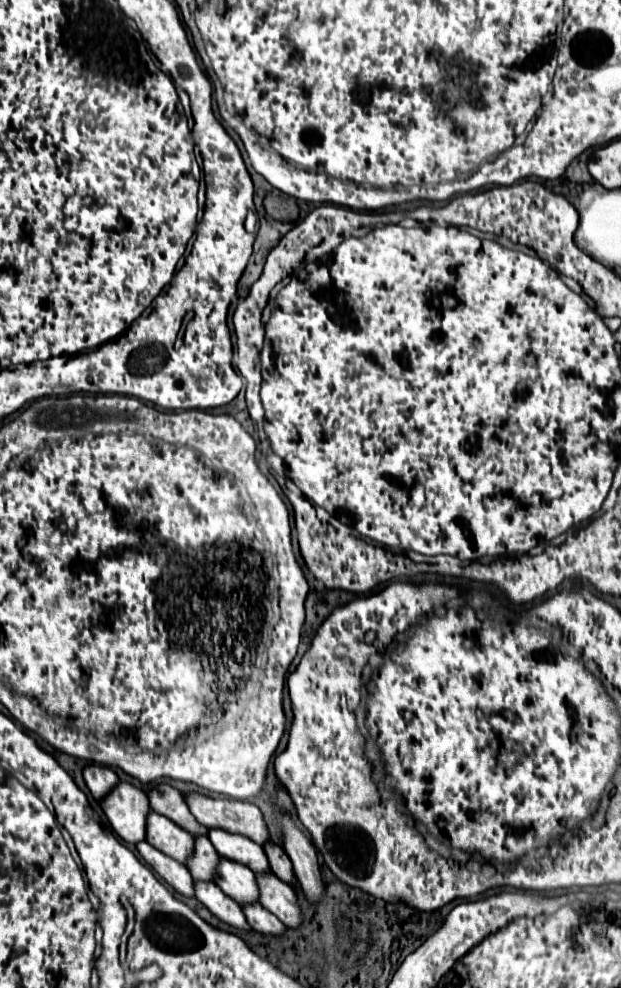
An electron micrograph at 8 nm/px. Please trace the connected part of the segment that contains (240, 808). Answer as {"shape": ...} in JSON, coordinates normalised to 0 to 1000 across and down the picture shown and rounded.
{"shape":[[[296,803],[306,823],[329,837],[351,837],[370,843],[403,847],[409,853],[425,855],[435,851],[432,837],[412,815],[380,809],[341,809],[325,803]]]}

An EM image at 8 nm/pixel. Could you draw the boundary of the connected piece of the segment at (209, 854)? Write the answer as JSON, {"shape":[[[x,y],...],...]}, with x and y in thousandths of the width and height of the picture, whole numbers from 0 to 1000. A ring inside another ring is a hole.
{"shape":[[[332,845],[312,847],[312,861],[300,869],[300,878],[312,890],[338,890],[338,882],[345,882],[345,869],[351,863],[345,861],[338,849]]]}

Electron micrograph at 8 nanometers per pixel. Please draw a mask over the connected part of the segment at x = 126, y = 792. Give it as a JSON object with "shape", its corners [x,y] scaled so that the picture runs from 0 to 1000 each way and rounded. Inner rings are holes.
{"shape":[[[193,790],[177,803],[161,809],[161,817],[174,827],[180,839],[203,853],[222,853],[235,847],[235,821],[242,821],[235,803],[206,793]]]}

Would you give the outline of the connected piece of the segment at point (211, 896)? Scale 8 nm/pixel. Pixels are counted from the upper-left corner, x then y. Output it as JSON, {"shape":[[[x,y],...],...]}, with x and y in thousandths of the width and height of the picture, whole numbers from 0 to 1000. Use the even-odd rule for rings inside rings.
{"shape":[[[312,892],[312,906],[361,934],[383,940],[403,940],[396,934],[396,928],[390,926],[390,918],[374,908],[367,908],[348,894]]]}

